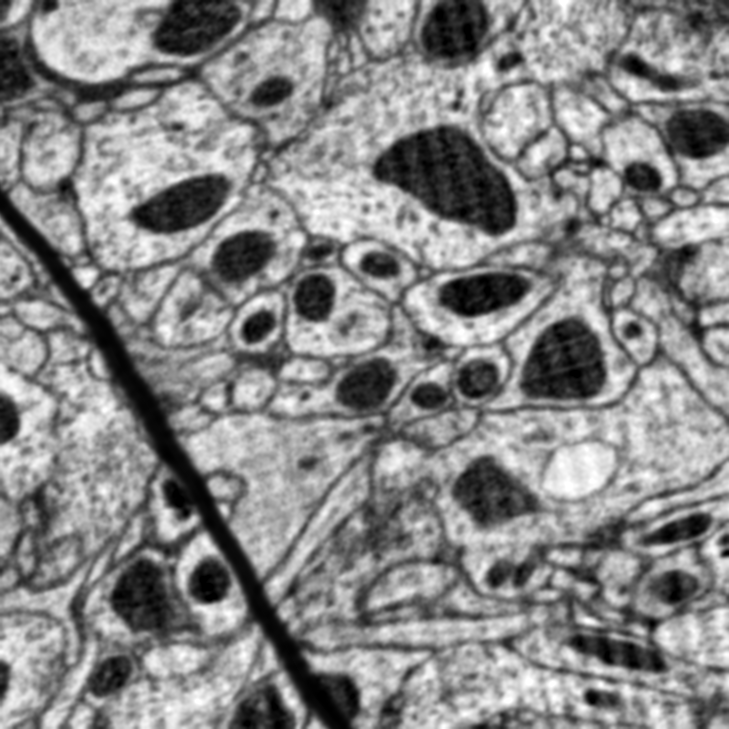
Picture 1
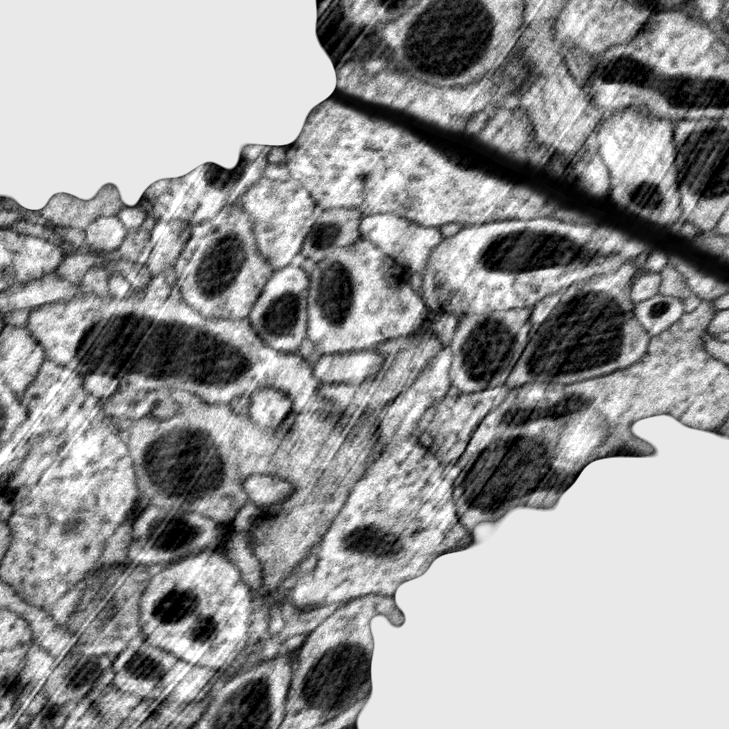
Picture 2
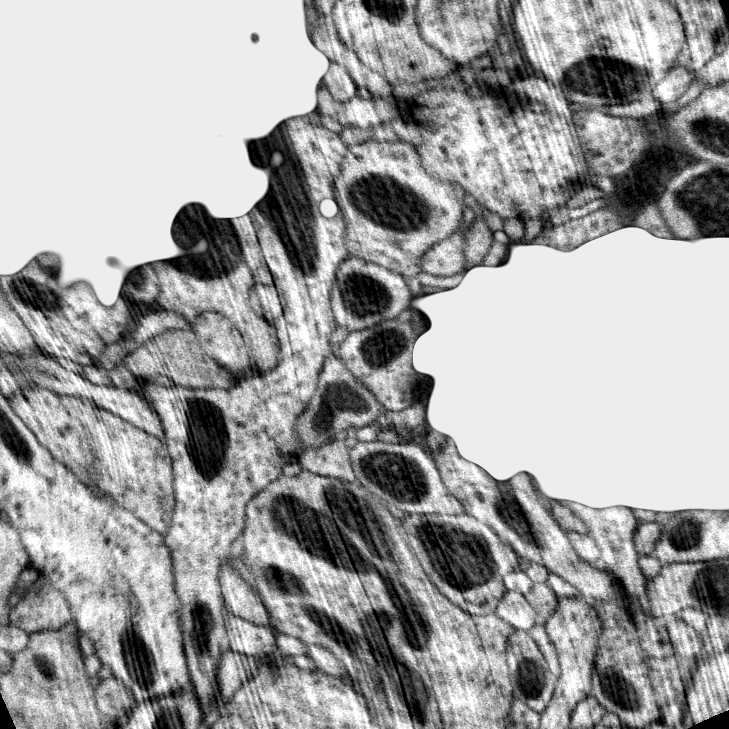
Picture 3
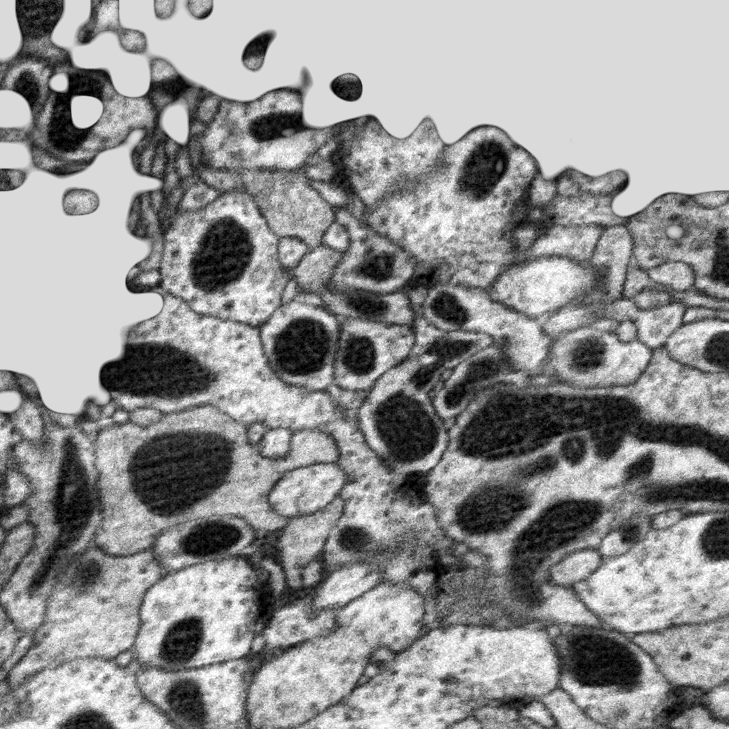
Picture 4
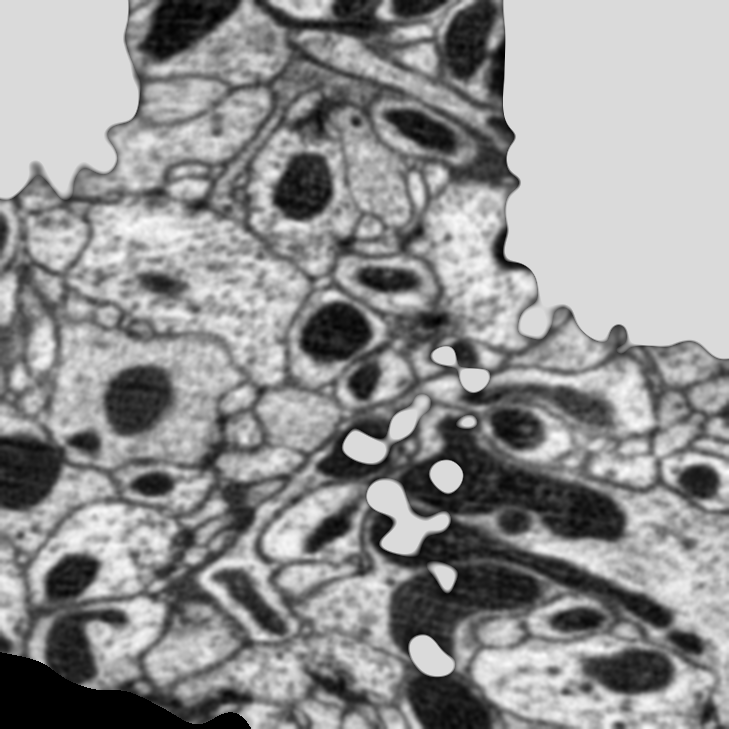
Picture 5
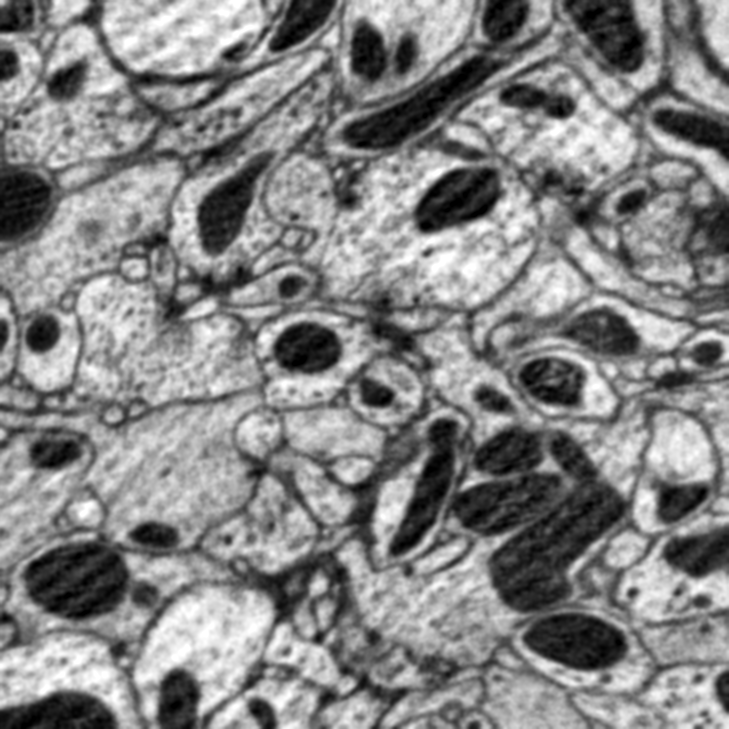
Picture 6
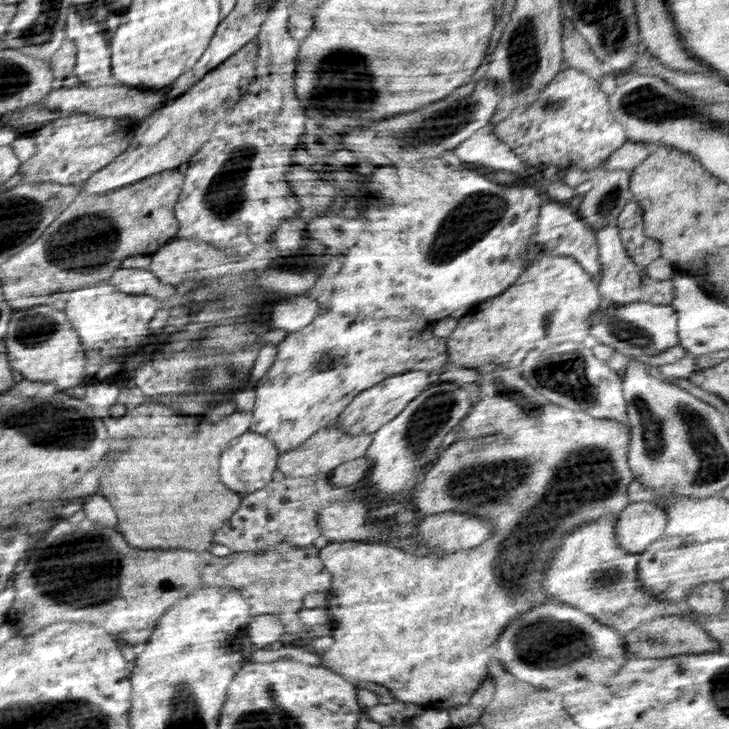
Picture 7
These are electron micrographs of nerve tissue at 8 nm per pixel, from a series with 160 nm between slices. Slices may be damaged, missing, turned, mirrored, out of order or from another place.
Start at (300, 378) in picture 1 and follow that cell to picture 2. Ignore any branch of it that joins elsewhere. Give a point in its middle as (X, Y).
(355, 368)

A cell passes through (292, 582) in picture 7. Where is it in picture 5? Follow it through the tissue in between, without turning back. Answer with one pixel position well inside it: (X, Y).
(12, 479)

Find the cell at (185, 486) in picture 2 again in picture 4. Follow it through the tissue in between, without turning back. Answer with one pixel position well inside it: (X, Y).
(198, 464)

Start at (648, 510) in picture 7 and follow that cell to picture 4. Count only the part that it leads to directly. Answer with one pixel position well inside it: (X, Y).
(578, 566)

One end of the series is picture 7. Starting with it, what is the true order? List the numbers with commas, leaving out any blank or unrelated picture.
7, 6, 5, 4, 3, 2, 1

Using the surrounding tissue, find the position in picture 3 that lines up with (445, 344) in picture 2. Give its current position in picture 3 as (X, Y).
(385, 435)

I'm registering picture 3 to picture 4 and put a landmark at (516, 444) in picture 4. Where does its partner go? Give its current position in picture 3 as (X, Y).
(351, 533)

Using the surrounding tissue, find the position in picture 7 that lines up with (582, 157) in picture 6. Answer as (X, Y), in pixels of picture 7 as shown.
(583, 153)

